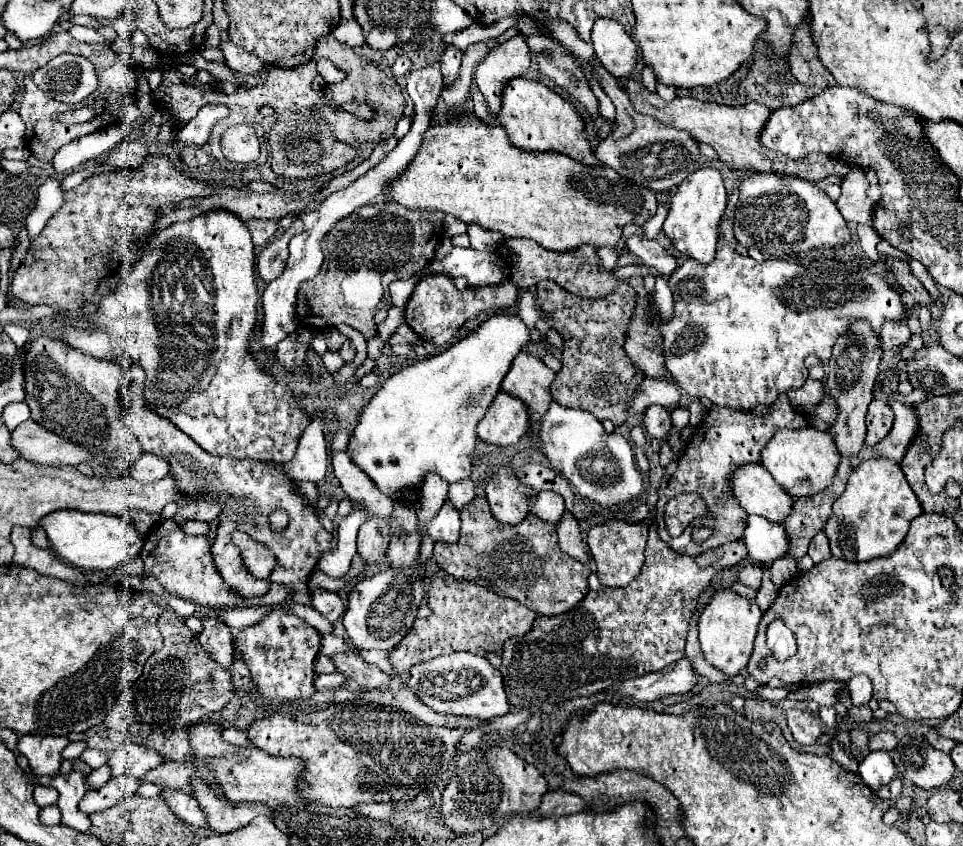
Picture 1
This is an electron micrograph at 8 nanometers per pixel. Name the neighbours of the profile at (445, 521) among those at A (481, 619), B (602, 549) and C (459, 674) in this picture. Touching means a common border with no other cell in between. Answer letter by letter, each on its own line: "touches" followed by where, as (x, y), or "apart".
A: apart
B: apart
C: apart

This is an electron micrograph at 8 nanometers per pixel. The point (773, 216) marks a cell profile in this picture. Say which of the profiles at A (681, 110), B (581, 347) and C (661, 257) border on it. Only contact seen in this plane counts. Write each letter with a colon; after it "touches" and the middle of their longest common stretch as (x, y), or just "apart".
A: touches (785, 173)
B: apart
C: apart

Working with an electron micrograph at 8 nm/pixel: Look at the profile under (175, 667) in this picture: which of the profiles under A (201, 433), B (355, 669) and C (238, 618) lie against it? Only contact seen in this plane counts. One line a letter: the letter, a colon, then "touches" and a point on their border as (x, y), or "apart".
A: apart
B: apart
C: apart

